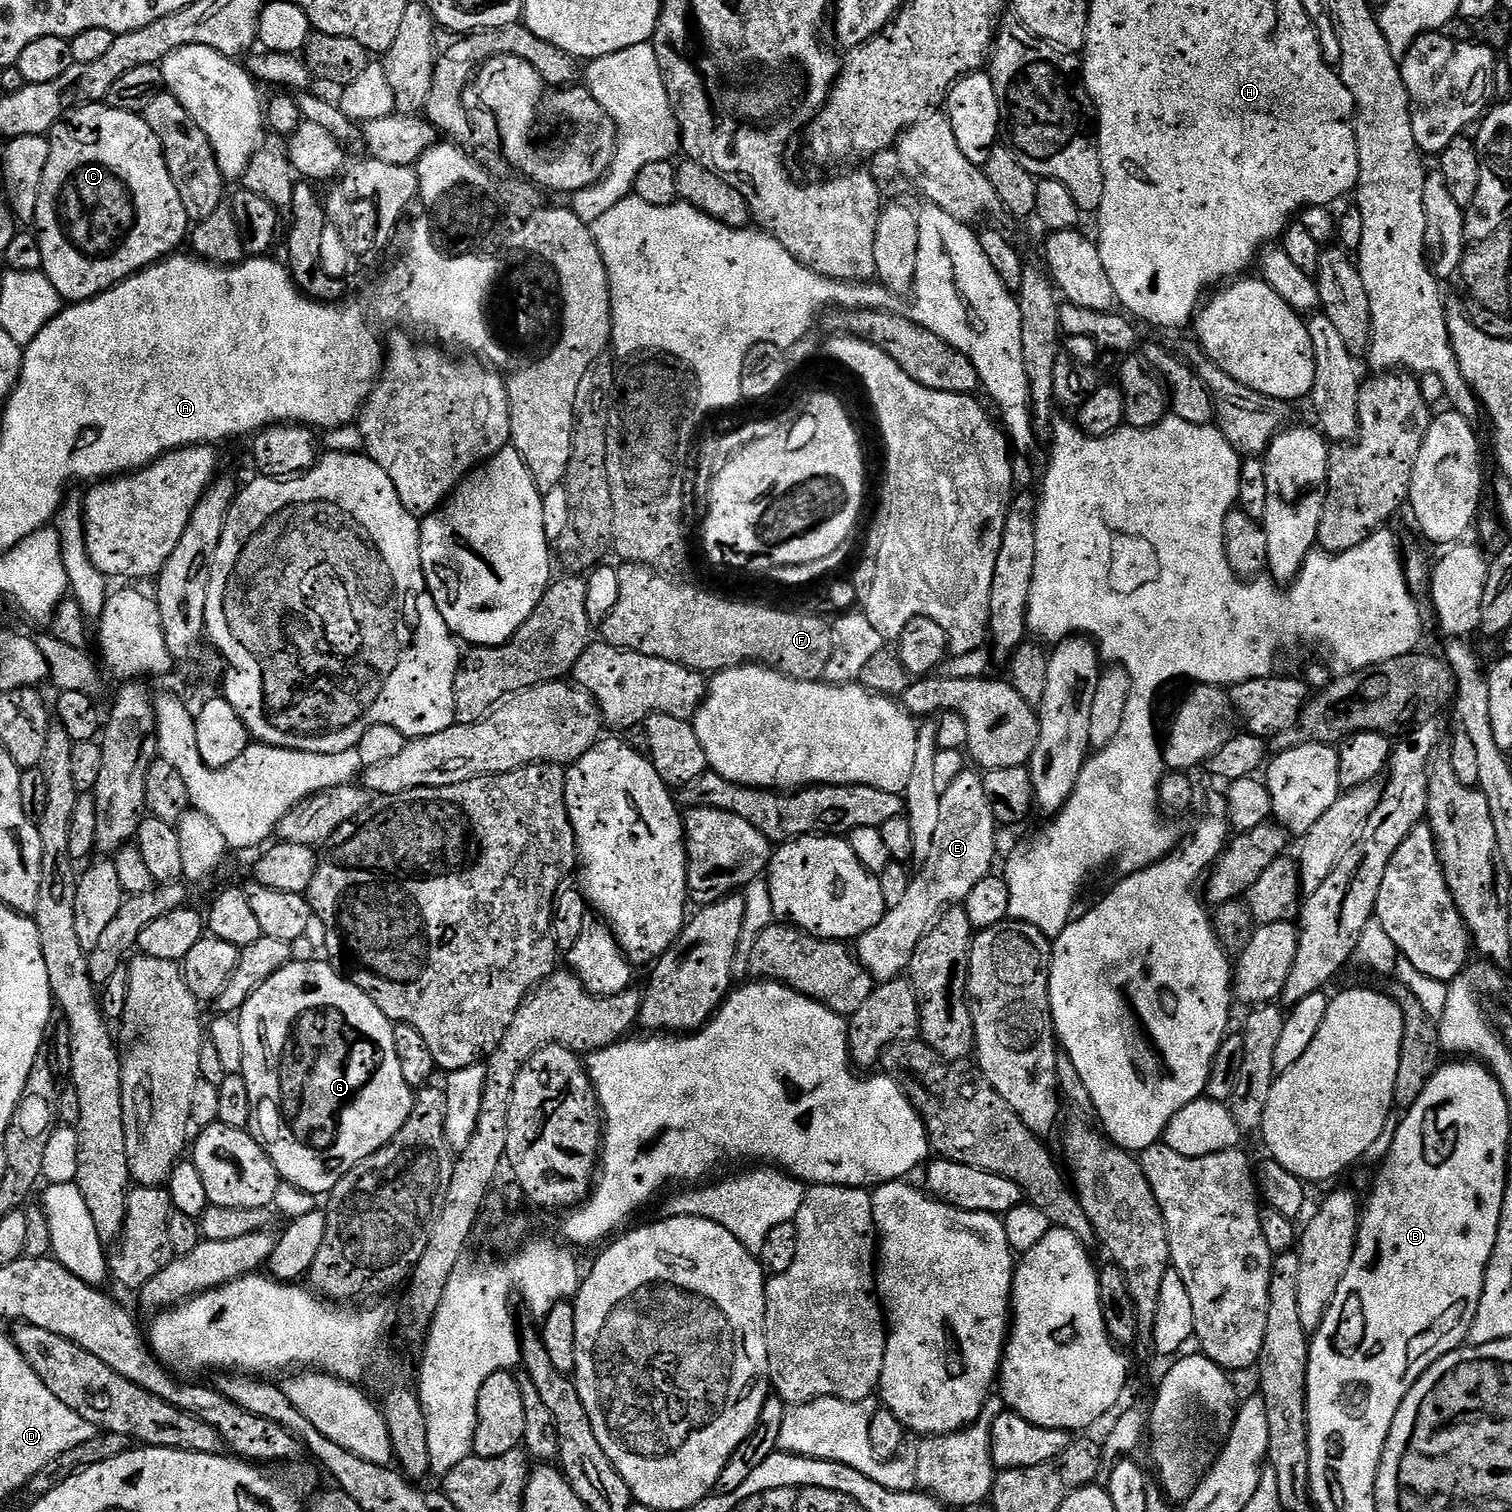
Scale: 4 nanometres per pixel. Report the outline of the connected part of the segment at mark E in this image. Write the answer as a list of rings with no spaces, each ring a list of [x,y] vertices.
[[[965,770],[954,778],[949,788],[940,793],[942,815],[938,818],[938,830],[934,834],[934,846],[930,850],[930,858],[923,861],[924,868],[913,875],[910,890],[906,890],[906,898],[902,898],[899,906],[887,909],[878,922],[866,934],[857,936],[854,941],[854,951],[860,960],[860,965],[872,975],[873,981],[883,982],[903,977],[909,971],[918,944],[927,935],[929,929],[939,920],[941,913],[951,905],[963,905],[964,900],[993,871],[992,863],[996,860],[996,828],[998,821],[990,806],[990,798],[986,798],[984,777],[979,771]]]

